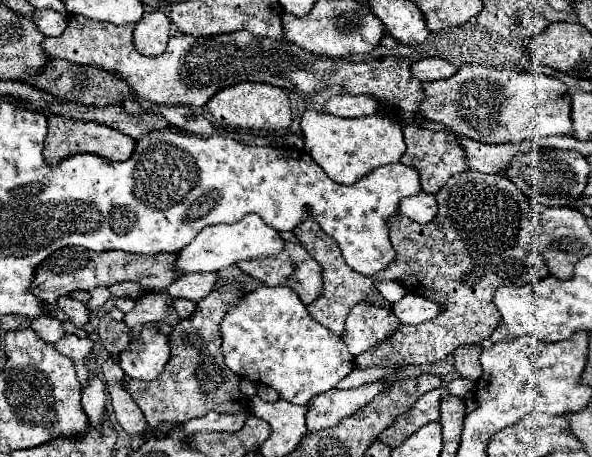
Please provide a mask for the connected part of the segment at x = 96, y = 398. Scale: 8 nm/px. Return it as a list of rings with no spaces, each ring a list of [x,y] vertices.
[[[91,376],[87,388],[83,390],[83,400],[81,400],[81,404],[83,404],[85,414],[89,416],[89,420],[91,420],[95,426],[101,426],[101,422],[103,422],[105,402],[107,402],[107,396],[105,396],[105,384],[103,384],[103,380]]]

